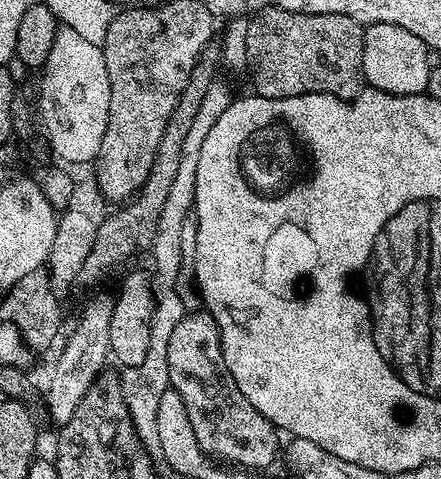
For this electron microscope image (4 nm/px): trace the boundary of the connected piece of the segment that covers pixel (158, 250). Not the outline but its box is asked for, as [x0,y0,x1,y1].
[119,86,230,458]

